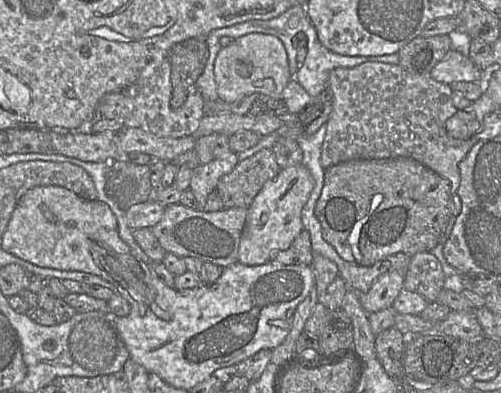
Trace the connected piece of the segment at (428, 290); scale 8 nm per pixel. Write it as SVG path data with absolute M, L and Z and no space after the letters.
M419 252L410 257L403 288L420 294L428 302L435 302L444 289L445 277L436 256L430 252Z

